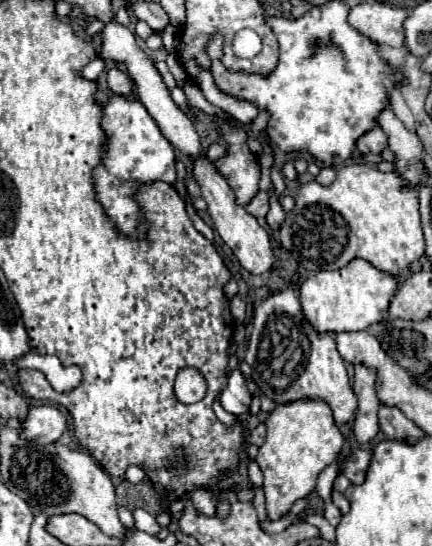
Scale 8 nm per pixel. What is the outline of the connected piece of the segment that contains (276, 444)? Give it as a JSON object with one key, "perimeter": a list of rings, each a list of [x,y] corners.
{"perimeter":[[[305,398],[275,406],[275,410],[267,416],[265,426],[267,436],[263,446],[259,446],[255,460],[265,476],[263,490],[267,500],[267,518],[279,520],[291,510],[295,500],[313,492],[317,474],[337,460],[343,446],[343,436],[333,420],[331,408],[319,398]]]}

